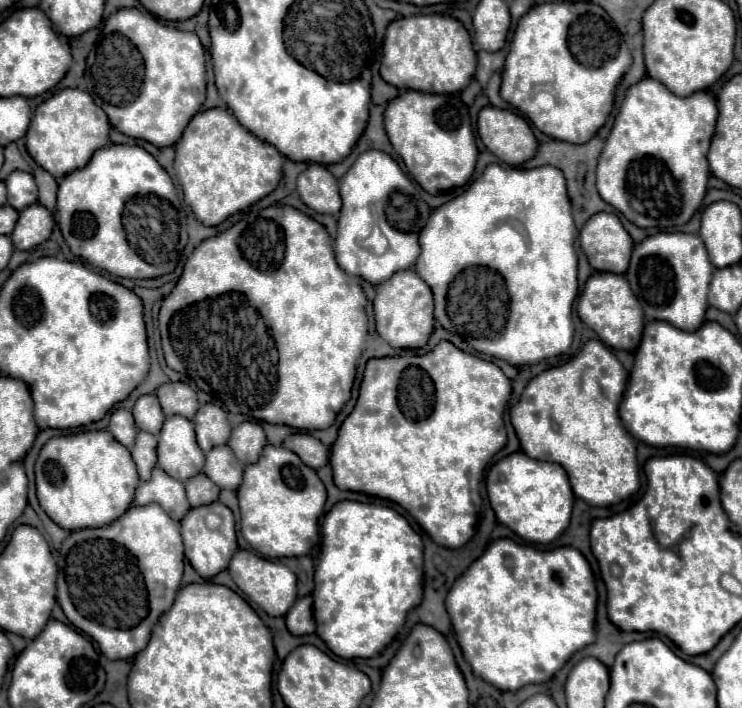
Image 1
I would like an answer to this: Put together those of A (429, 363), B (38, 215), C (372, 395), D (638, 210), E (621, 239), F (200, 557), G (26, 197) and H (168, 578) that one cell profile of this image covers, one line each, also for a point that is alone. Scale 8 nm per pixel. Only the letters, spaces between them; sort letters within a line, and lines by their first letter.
A C
B
D
E
F
G
H

